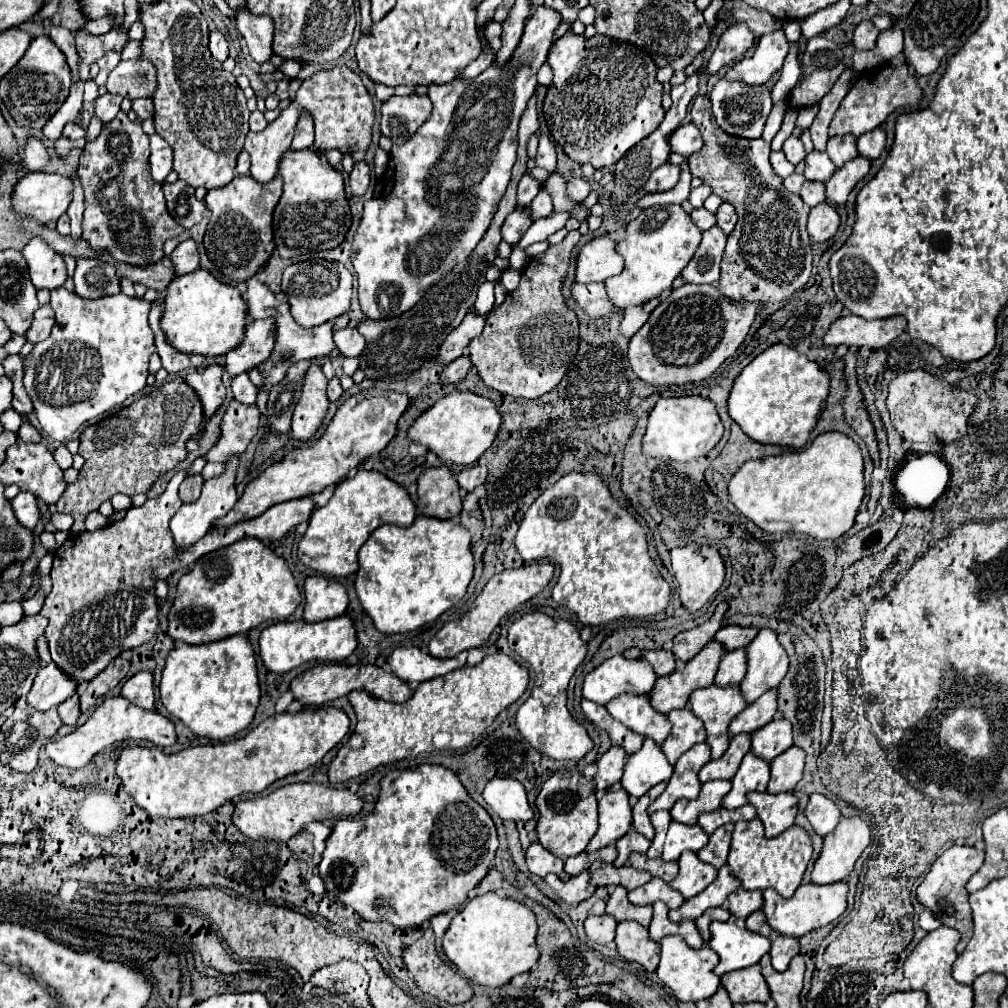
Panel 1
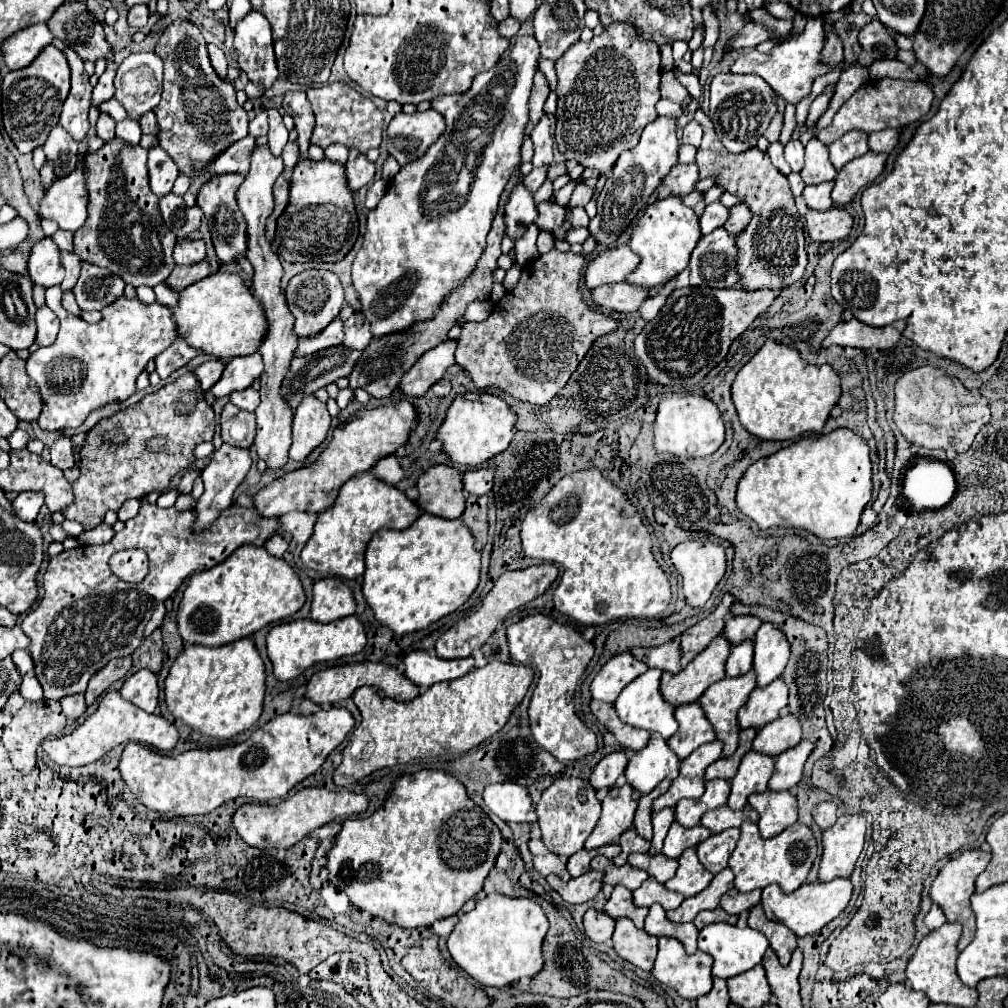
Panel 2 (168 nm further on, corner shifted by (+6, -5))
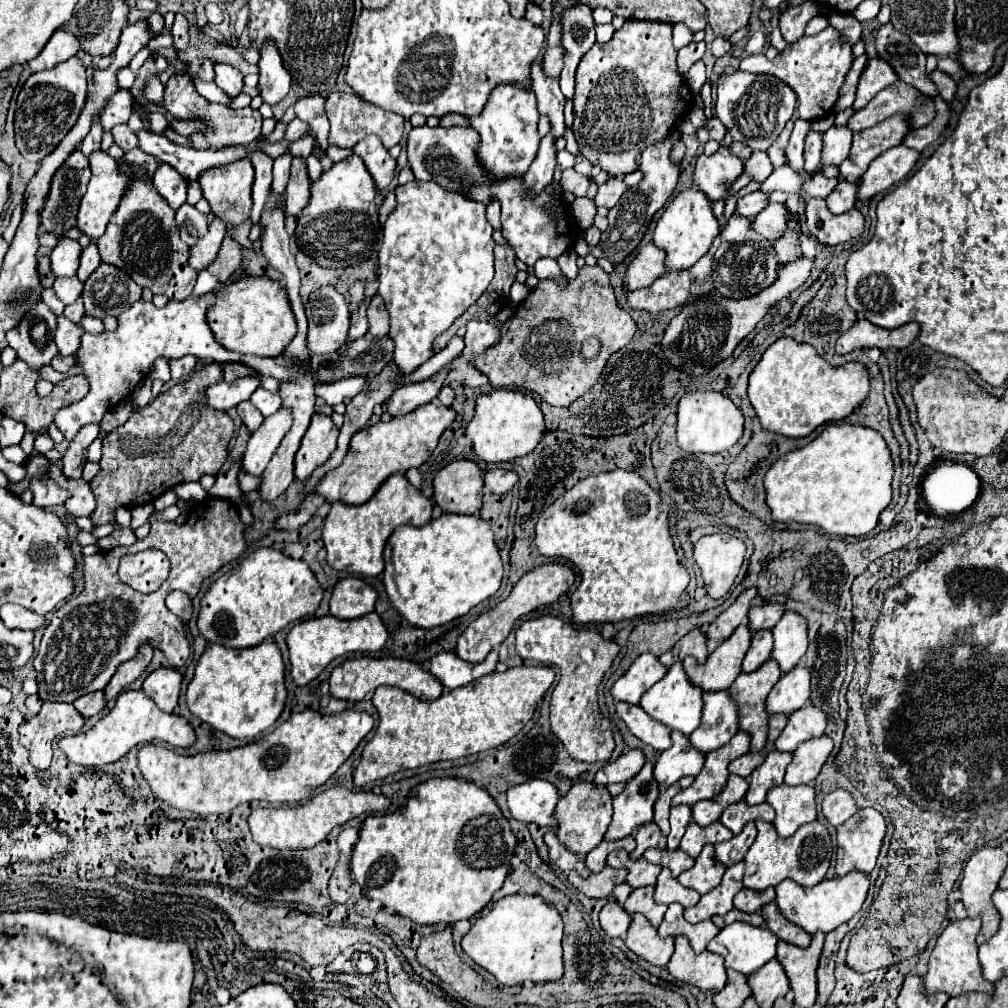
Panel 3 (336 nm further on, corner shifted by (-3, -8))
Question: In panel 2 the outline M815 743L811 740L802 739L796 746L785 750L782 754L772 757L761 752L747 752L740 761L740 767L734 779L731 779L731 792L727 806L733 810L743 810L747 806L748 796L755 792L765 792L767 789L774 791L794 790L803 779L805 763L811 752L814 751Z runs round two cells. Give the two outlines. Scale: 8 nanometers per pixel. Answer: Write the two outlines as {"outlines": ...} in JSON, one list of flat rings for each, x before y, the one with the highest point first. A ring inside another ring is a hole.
{"outlines":[[[802,739,796,746,775,756,775,770,768,782,768,789,774,791,794,790,803,779,805,763,814,748,814,742]],[[747,752,740,761,740,767,734,779,731,779,731,792,727,806,733,810,743,810,747,806,748,796,755,792,765,792,775,770,775,757,761,752]]]}

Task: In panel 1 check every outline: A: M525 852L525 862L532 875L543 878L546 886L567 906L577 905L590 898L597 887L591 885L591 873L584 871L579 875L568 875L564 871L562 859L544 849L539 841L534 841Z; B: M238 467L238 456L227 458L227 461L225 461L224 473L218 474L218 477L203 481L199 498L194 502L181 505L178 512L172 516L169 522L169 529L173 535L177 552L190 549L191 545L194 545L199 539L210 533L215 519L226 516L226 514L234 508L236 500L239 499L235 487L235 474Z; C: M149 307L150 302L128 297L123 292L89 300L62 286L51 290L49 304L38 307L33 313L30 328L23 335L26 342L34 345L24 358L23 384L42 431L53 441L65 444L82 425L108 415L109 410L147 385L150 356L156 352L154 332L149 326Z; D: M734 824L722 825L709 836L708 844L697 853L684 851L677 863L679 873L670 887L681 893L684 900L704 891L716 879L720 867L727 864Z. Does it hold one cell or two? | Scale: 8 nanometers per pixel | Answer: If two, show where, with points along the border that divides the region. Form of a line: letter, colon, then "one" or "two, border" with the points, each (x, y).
A: two, border (571, 876), (565, 881), (552, 873), (547, 874), (543, 878)
B: one
C: two, border (49, 303), (54, 314), (50, 334), (43, 340), (33, 344)
D: two, border (697, 853), (696, 855), (701, 860), (711, 864), (717, 870)

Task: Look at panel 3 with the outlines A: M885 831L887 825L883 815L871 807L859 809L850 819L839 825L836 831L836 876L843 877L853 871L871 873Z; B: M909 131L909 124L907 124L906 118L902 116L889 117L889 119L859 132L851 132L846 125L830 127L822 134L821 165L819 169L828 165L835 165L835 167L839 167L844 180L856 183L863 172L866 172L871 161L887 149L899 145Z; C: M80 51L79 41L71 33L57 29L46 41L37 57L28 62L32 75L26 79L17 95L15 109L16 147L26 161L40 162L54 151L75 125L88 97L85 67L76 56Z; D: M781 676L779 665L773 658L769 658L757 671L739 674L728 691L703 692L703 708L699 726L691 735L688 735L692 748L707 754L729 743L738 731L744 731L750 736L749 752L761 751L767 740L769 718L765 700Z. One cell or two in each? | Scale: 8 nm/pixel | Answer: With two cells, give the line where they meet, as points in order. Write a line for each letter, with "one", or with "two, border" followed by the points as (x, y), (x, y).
A: one
B: two, border (854, 132), (848, 154), (839, 166)
C: two, border (75, 56), (73, 55), (50, 68), (33, 73)
D: two, border (727, 691), (727, 695), (737, 709), (738, 730)

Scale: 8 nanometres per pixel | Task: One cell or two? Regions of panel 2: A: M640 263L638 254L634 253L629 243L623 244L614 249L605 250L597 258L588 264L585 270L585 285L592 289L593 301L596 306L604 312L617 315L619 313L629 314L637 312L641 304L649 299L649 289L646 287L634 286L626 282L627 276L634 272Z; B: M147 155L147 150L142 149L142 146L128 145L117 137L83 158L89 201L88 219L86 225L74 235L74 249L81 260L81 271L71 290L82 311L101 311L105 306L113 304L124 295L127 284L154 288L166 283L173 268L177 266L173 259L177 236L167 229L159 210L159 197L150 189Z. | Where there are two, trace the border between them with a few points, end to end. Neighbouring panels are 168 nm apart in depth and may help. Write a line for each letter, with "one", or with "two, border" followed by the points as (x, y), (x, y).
A: two, border (624, 281), (608, 283), (592, 289)
B: two, border (81, 261), (89, 261), (107, 268), (126, 284)

